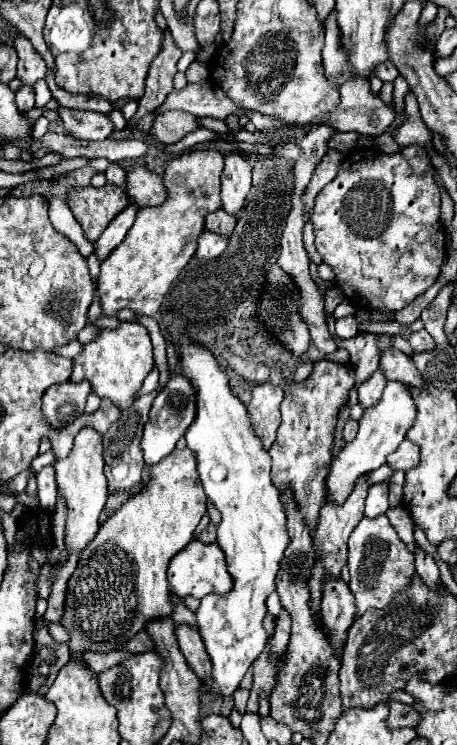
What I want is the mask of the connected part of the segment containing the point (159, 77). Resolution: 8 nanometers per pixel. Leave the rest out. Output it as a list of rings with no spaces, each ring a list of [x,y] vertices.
[[[167,28],[163,32],[161,52],[153,58],[149,66],[147,86],[145,86],[145,94],[139,100],[137,116],[133,116],[129,124],[135,124],[137,118],[153,114],[163,104],[167,94],[173,90],[173,76],[177,72],[177,60],[181,58],[181,54],[183,52],[177,48],[177,44],[173,44],[173,36],[169,36],[169,28]]]

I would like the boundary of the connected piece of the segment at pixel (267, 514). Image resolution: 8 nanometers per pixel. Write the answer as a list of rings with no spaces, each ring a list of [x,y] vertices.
[[[183,338],[181,340],[181,364],[183,364],[183,374],[193,382],[193,386],[197,390],[197,418],[189,426],[185,440],[187,440],[187,446],[195,452],[197,470],[199,470],[201,484],[205,488],[207,498],[217,506],[217,510],[223,516],[223,520],[217,528],[217,544],[225,552],[227,570],[233,576],[233,584],[235,584],[233,590],[223,596],[219,596],[219,594],[205,596],[197,610],[199,634],[203,638],[205,650],[207,650],[207,654],[211,658],[211,666],[213,666],[213,670],[211,670],[213,682],[211,682],[209,690],[213,694],[229,696],[239,688],[247,668],[265,650],[265,644],[269,640],[269,634],[263,628],[263,618],[267,614],[265,600],[275,590],[275,576],[279,572],[279,562],[289,544],[289,536],[287,536],[287,528],[285,528],[287,518],[285,518],[283,504],[279,500],[281,492],[271,484],[271,478],[269,478],[271,456],[263,450],[261,440],[255,436],[251,422],[249,422],[247,408],[231,392],[229,378],[219,368],[215,356],[209,350],[205,350],[197,344],[191,344],[187,338]]]

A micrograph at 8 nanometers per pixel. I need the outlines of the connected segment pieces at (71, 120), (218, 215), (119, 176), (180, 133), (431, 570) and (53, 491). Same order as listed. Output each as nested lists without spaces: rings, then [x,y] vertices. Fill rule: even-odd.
[[[59,108],[65,132],[77,140],[105,140],[113,132],[113,122],[99,112]]]
[[[217,210],[207,216],[205,226],[209,232],[217,232],[221,236],[231,236],[231,232],[235,228],[235,216],[227,216],[223,210]]]
[[[115,162],[109,164],[109,168],[105,170],[105,174],[107,174],[107,182],[125,188],[125,170],[119,164],[115,164]]]
[[[173,110],[173,112],[165,112],[165,114],[159,114],[155,120],[153,120],[153,126],[151,126],[151,136],[161,142],[161,144],[175,144],[179,142],[185,134],[193,132],[197,128],[197,118],[193,114],[187,114],[187,112],[179,112],[179,110]]]
[[[421,548],[415,550],[415,570],[417,570],[417,574],[425,580],[425,584],[429,584],[429,588],[435,588],[435,586],[441,584],[439,568],[437,568],[433,556],[427,554],[427,552],[421,550]]]
[[[45,466],[37,474],[37,496],[41,500],[41,506],[49,512],[55,512],[55,502],[57,502],[57,488],[55,488],[55,468]]]

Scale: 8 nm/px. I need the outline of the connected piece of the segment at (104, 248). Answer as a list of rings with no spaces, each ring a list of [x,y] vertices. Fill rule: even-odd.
[[[135,202],[129,204],[129,208],[125,208],[101,234],[101,238],[95,242],[95,256],[99,258],[99,262],[103,262],[125,238],[127,230],[133,226],[135,222],[135,214],[137,214],[139,206]]]

